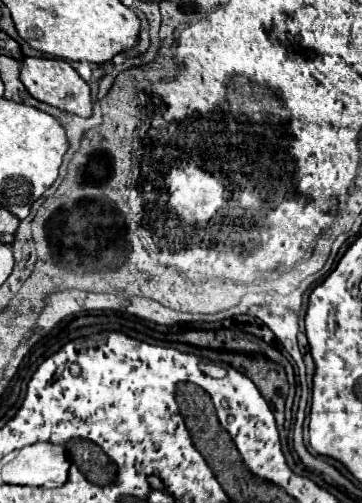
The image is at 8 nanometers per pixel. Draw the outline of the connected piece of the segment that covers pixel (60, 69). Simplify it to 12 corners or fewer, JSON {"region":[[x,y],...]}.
{"region":[[22,59],[28,93],[90,117],[88,83],[64,59]]}

